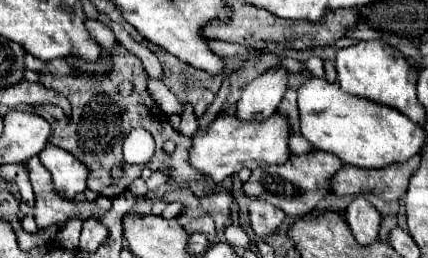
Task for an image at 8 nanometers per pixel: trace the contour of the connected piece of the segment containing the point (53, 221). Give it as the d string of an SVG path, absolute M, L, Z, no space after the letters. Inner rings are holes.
M37 155L33 159L27 159L23 165L29 169L29 181L35 193L35 221L39 227L55 225L63 229L67 221L81 219L75 203L55 191L51 173L43 167Z

